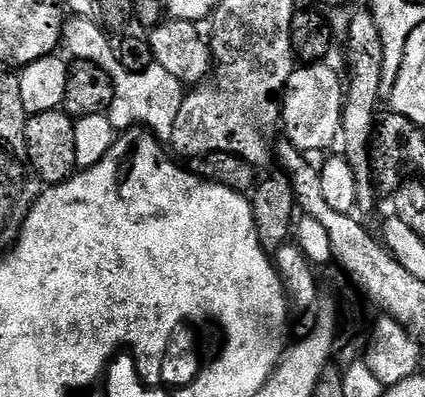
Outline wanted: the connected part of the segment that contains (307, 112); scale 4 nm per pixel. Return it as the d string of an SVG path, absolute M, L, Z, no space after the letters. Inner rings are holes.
M304 63L296 67L282 92L283 136L305 155L319 149L331 150L335 135L341 125L345 90L340 89L340 77L328 63Z

